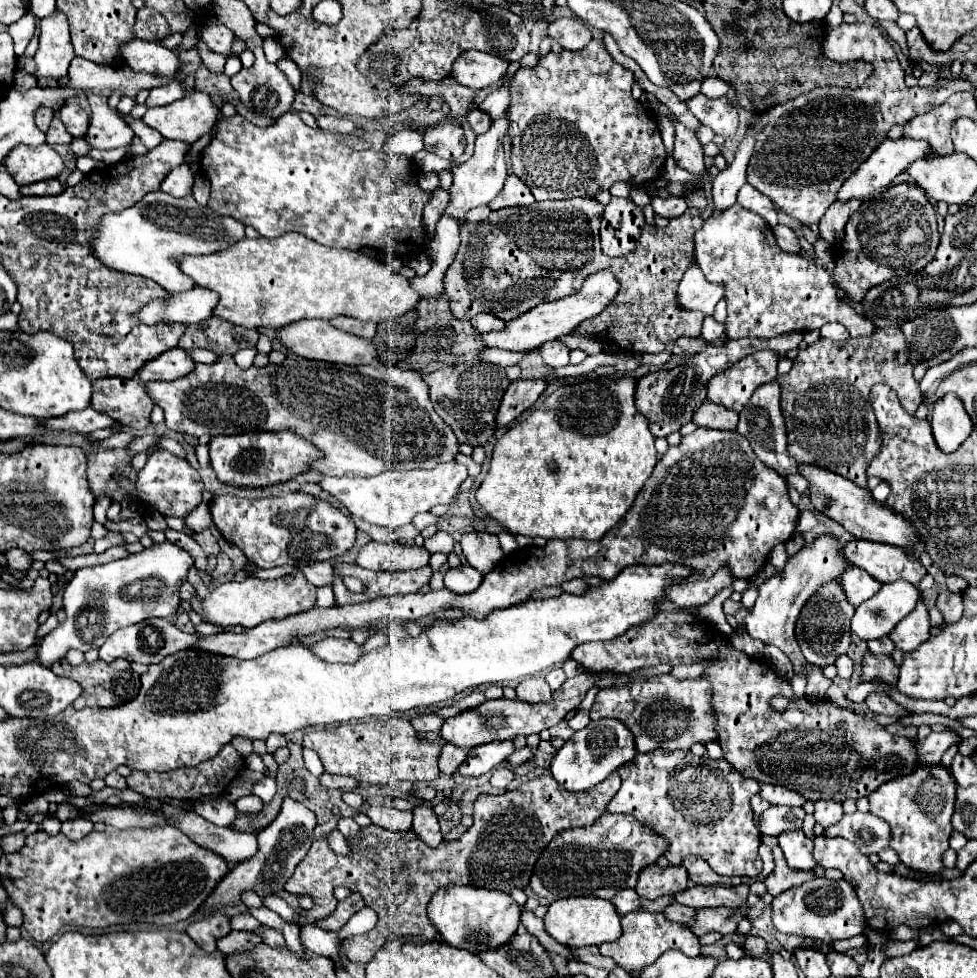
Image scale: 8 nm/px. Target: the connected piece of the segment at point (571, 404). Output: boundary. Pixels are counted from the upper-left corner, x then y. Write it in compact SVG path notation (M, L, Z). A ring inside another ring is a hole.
M621 377L613 383L589 381L589 383L581 383L581 385L573 385L573 387L559 387L555 393L551 393L527 419L523 419L521 423L517 423L515 427L511 427L507 433L503 433L497 439L493 455L491 455L491 467L489 467L481 487L477 489L477 501L485 509L485 513L489 517L493 517L495 521L503 523L503 527L513 535L545 537L545 539L591 539L591 541L601 539L633 505L639 489L649 479L649 475L653 473L653 467L657 463L657 451L653 445L655 437L651 435L651 431L647 427L647 419L635 409L633 395L635 395L635 379L633 377Z

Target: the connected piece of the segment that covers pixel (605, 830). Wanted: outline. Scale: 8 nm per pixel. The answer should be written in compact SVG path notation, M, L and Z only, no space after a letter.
M603 813L591 827L581 827L581 829L567 829L561 831L551 839L551 843L545 847L541 857L535 863L529 887L549 903L555 899L563 897L601 897L601 899L613 899L617 891L635 887L639 871L645 869L647 865L655 863L659 855L663 855L667 849L667 841L661 837L653 835L647 827L639 825L635 817L631 815L613 815L613 813Z

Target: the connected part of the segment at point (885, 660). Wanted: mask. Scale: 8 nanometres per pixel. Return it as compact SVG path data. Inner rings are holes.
M867 653L863 659L863 679L869 681L873 677L881 677L885 683L895 685L899 675L899 667L893 663L889 655L873 655Z

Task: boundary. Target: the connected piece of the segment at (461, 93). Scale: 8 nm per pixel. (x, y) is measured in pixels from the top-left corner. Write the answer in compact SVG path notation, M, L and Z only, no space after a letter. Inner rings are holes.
M447 77L443 81L426 81L420 78L414 78L407 82L402 89L403 93L421 94L424 96L439 95L445 99L445 103L449 103L451 107L451 117L455 121L461 121L463 115L467 115L467 111L473 105L473 95L475 91L459 85L457 81L453 81L453 77Z

